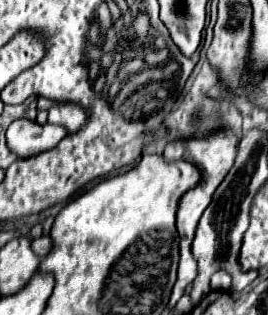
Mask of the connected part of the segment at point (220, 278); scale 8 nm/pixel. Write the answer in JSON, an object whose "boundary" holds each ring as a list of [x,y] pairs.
{"boundary":[[[223,269],[215,272],[210,280],[211,290],[214,291],[228,291],[231,287],[232,278]]]}

